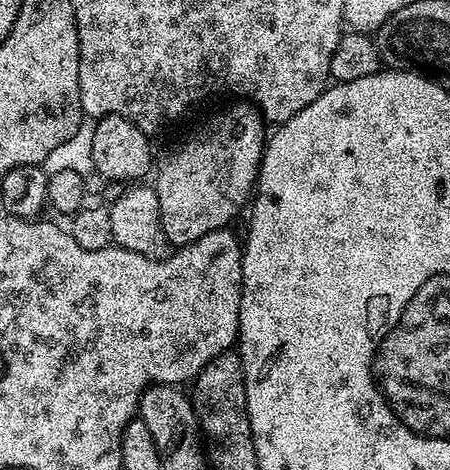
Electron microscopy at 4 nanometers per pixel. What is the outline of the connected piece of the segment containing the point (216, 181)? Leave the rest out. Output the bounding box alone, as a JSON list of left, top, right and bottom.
[156,104,267,247]

